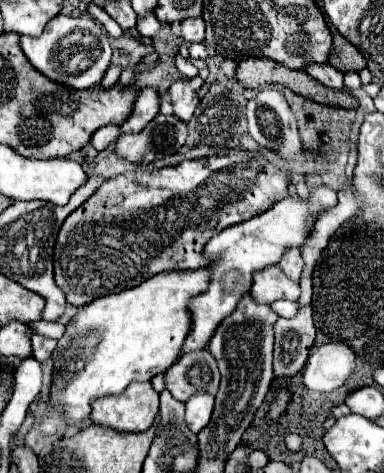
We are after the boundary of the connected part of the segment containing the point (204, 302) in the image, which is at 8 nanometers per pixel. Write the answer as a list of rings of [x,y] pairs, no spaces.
[[[317,186],[309,200],[301,200],[299,196],[289,196],[285,200],[277,202],[271,210],[267,210],[247,222],[229,226],[227,230],[221,230],[217,236],[213,236],[205,248],[205,254],[213,256],[211,268],[215,274],[211,276],[209,290],[205,294],[193,298],[189,304],[189,310],[193,316],[193,328],[183,344],[181,354],[193,352],[193,350],[203,350],[207,346],[209,338],[213,336],[215,328],[219,326],[219,322],[223,318],[227,318],[235,310],[241,296],[245,292],[249,292],[253,272],[263,270],[269,264],[277,264],[281,260],[285,248],[303,246],[303,242],[307,238],[305,218],[309,216],[309,212],[319,214],[323,210],[333,208],[335,204],[337,204],[337,192],[333,192],[329,186]]]

